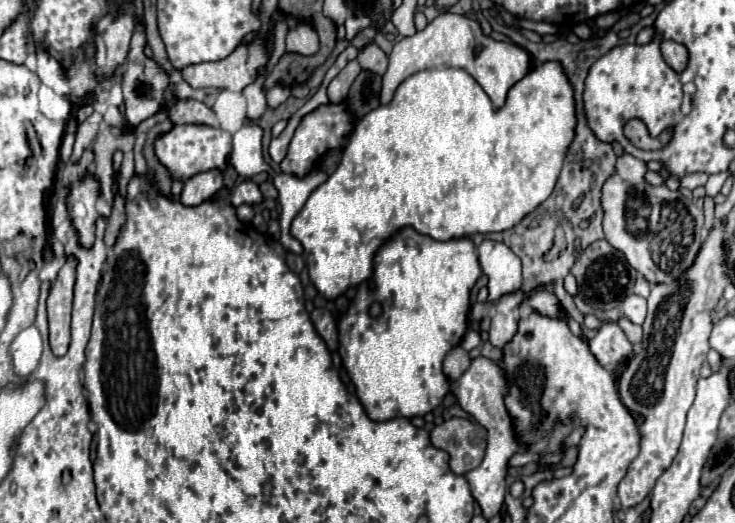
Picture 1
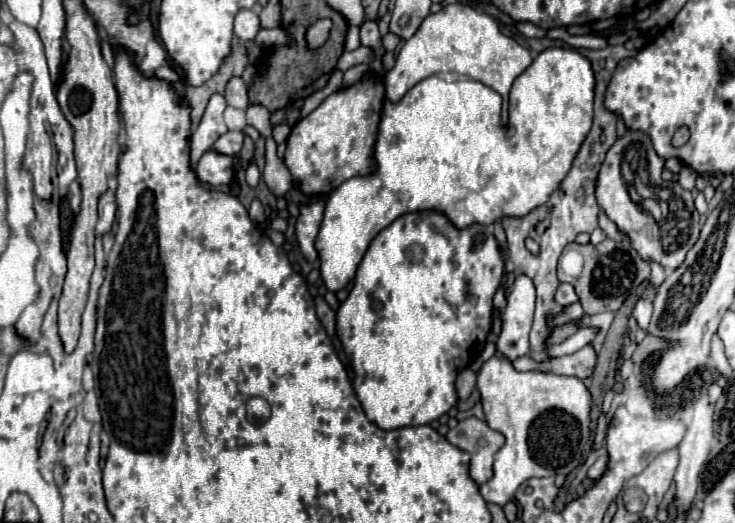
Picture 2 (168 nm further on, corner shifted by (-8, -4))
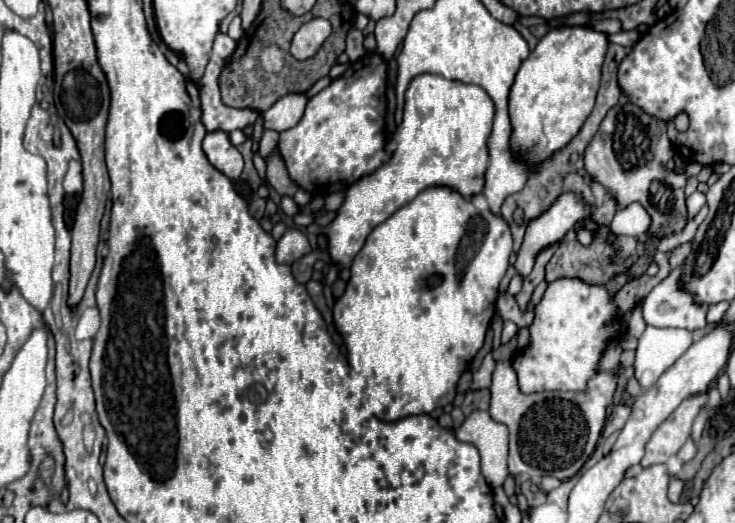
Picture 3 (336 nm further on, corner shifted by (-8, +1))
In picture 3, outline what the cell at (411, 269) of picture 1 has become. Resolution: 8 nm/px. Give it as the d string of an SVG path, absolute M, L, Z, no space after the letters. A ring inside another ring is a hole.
M430 186L430 188L422 190L420 196L416 196L412 202L404 204L402 208L398 208L390 218L386 218L382 224L378 224L368 234L362 250L354 256L354 260L350 264L350 280L346 284L346 290L334 304L334 324L344 338L350 366L354 368L354 372L358 372L366 378L368 400L374 402L374 394L380 392L380 410L372 410L380 420L392 422L392 420L400 420L400 418L406 418L412 414L428 414L434 408L446 406L454 400L456 384L458 384L462 372L468 370L472 358L484 344L484 336L486 336L490 318L496 308L498 284L500 284L502 276L506 274L510 254L512 254L512 236L510 236L508 224L500 216L492 214L490 210L484 210L484 212L476 210L472 200L466 200L462 194L458 194L458 190L448 188L448 186Z

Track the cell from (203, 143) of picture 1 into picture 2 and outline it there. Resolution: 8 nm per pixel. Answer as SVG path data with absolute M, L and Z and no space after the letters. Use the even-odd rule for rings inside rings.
M232 131L232 133L224 133L216 143L214 143L214 151L218 151L220 155L238 155L242 149L242 141L244 141L244 133L240 131Z

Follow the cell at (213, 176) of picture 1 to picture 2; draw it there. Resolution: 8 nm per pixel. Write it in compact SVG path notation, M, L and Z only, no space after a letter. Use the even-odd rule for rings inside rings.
M206 151L196 167L196 177L200 183L208 187L218 187L218 185L228 185L234 177L232 171L232 157L228 155L218 155L214 151Z

